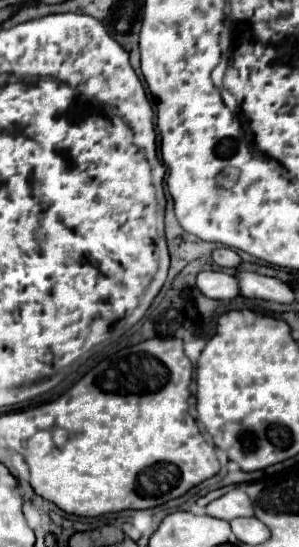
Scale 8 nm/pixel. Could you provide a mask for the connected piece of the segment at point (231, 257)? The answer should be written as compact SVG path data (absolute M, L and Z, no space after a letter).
M216 248L216 250L212 252L212 260L214 260L220 268L238 268L238 264L242 262L240 256L238 256L234 250L230 250L230 248Z

